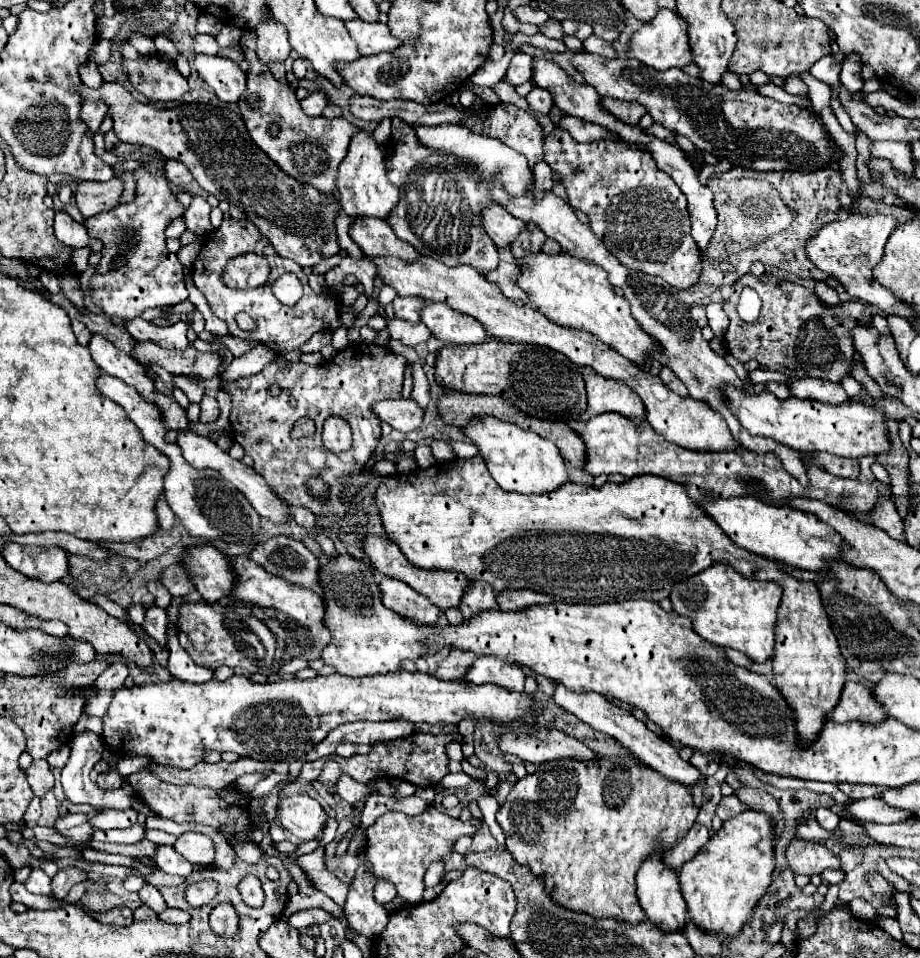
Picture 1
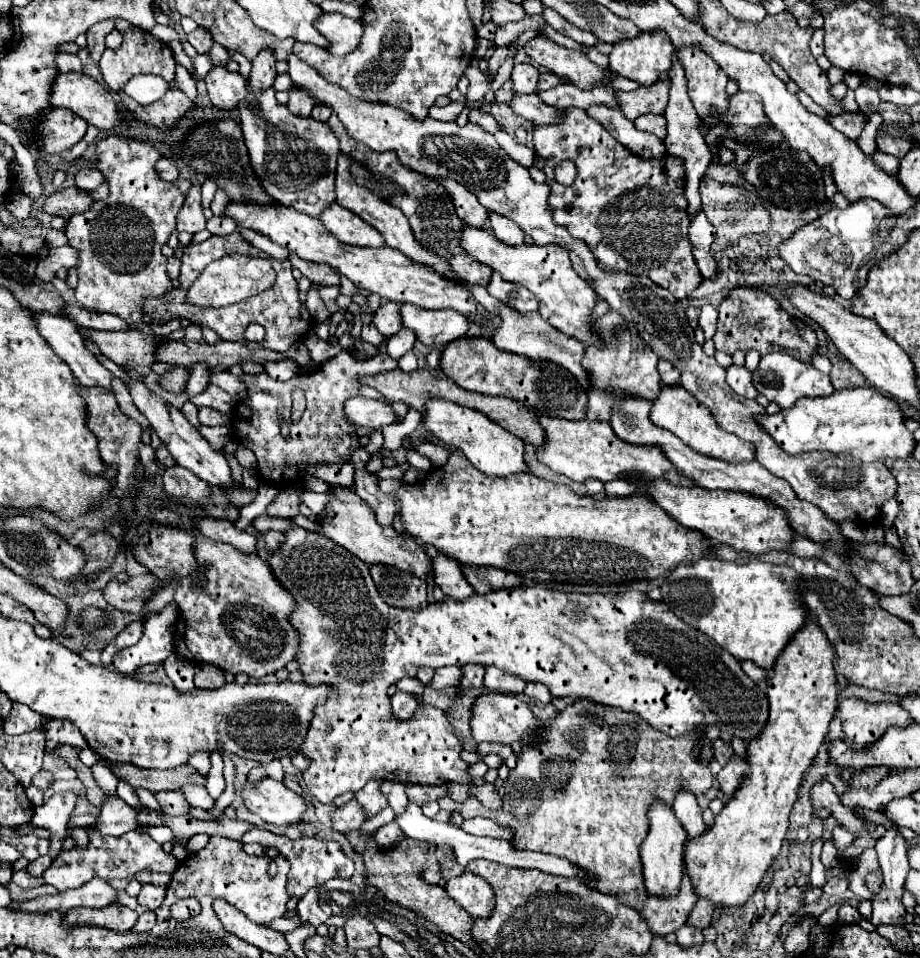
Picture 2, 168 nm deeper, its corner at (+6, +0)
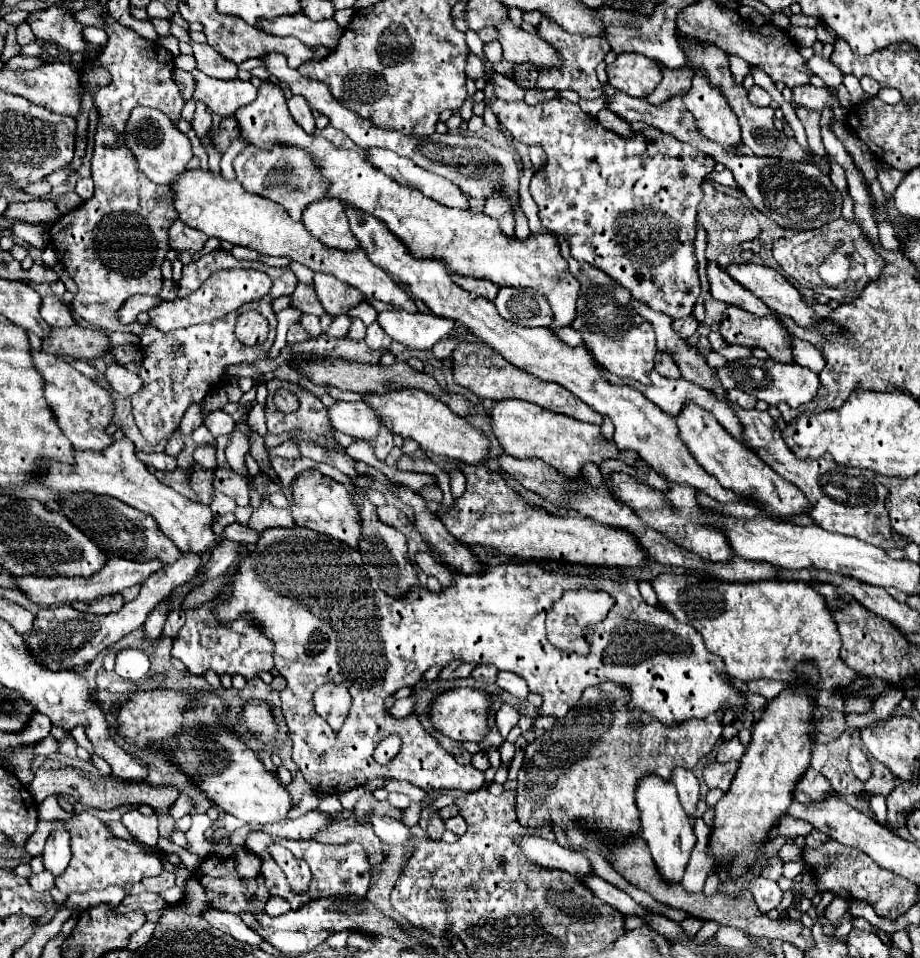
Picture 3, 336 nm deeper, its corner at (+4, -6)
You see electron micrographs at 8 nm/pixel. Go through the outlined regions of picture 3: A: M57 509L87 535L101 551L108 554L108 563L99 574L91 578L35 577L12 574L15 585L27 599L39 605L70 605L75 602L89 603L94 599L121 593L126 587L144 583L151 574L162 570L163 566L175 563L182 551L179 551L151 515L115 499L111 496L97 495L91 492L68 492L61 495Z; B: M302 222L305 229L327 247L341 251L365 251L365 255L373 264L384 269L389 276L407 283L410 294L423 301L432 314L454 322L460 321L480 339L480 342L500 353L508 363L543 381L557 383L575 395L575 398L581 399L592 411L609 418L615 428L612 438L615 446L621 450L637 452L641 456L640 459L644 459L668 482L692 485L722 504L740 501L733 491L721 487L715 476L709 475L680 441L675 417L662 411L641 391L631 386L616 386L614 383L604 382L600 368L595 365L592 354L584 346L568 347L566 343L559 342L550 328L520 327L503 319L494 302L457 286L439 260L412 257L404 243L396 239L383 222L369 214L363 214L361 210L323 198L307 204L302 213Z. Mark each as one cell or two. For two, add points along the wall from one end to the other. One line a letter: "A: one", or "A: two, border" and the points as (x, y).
A: two, border (108, 558), (119, 556), (139, 561), (158, 558), (164, 565)
B: two, border (344, 204), (343, 208), (349, 230), (360, 248)

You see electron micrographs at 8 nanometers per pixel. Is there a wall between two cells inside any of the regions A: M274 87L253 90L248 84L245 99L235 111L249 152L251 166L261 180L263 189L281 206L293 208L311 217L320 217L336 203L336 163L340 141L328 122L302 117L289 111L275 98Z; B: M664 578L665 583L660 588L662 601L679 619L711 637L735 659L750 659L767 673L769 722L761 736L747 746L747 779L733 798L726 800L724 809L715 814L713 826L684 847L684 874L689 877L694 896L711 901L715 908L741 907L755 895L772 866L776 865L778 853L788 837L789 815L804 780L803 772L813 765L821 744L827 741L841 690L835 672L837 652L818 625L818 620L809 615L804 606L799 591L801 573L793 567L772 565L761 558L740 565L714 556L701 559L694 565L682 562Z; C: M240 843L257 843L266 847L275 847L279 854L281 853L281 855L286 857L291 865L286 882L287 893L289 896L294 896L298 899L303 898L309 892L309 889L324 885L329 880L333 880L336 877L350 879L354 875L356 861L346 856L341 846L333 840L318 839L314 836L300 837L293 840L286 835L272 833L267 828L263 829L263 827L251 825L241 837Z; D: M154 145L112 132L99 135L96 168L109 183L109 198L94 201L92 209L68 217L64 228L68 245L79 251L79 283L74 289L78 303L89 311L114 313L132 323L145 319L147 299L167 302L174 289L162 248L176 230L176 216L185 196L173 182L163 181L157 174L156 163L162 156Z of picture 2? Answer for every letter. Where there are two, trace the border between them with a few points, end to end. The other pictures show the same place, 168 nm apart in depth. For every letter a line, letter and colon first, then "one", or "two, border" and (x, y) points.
A: one
B: two, border (809, 615), (774, 658), (774, 663), (768, 673)
C: one
D: one

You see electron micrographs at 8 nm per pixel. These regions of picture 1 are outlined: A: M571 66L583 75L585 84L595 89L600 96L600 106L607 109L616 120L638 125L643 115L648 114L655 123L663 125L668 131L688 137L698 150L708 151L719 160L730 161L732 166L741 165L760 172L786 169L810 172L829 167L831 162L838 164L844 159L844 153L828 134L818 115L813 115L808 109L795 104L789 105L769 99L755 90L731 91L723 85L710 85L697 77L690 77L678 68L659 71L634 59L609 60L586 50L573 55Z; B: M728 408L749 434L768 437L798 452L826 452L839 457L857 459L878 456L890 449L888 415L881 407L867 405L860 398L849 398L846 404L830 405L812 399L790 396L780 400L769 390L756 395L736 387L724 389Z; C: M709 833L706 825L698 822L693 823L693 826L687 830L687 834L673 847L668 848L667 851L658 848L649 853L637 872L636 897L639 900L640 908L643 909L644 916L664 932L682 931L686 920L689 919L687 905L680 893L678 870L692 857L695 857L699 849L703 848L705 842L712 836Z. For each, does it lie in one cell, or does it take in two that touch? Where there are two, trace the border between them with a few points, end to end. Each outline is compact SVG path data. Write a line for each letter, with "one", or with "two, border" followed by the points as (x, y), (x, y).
A: two, border (600, 98), (611, 96), (627, 101), (634, 100), (647, 113)
B: one
C: two, border (665, 851), (663, 861), (677, 870)

